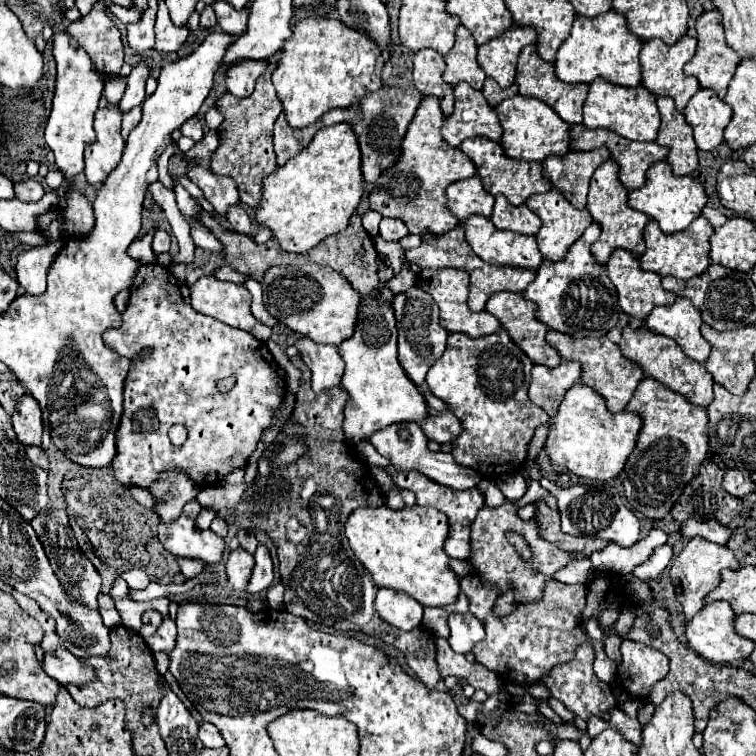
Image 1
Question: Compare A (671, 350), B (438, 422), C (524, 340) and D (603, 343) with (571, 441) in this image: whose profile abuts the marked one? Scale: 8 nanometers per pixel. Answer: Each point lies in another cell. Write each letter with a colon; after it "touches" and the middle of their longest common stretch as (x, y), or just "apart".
A: apart
B: apart
C: apart
D: touches (602, 396)

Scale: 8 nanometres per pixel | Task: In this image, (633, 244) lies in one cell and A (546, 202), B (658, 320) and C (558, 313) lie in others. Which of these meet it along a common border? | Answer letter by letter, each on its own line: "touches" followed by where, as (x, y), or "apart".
A: touches (589, 214)
B: apart
C: touches (595, 241)

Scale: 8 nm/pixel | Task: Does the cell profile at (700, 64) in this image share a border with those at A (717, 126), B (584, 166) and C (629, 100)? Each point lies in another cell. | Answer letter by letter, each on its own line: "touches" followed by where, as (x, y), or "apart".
A: touches (714, 91)
B: apart
C: apart

